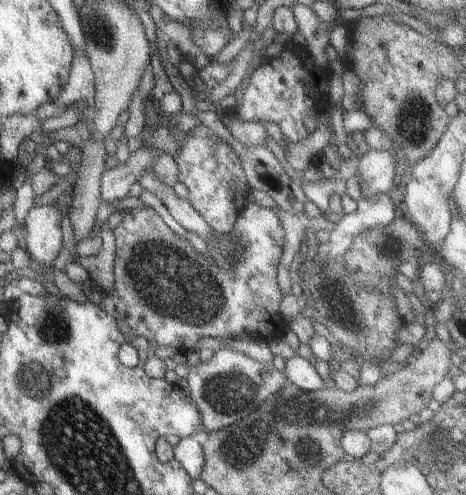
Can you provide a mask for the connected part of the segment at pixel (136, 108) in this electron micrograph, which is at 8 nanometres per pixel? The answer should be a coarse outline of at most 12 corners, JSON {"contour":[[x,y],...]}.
{"contour":[[148,68],[139,79],[123,124],[126,139],[140,136],[145,122],[144,104],[154,83]]}

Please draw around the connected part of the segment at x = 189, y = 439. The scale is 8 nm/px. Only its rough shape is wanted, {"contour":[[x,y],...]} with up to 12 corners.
{"contour":[[180,437],[172,446],[173,463],[190,479],[203,466],[201,437]]}

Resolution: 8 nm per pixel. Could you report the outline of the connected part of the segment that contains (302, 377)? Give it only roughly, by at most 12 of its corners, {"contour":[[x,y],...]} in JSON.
{"contour":[[296,354],[284,361],[284,377],[309,392],[328,384],[309,359]]}

